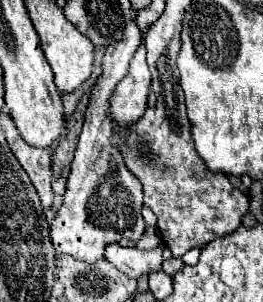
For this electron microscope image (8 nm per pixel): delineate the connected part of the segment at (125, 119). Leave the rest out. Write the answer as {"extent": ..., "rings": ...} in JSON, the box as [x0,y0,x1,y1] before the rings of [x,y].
{"extent":[110,46,150,128],"rings":[[[140,46],[130,62],[130,72],[116,86],[110,100],[110,116],[116,128],[124,128],[138,120],[146,110],[150,92],[150,70],[146,64],[146,48]]]}

